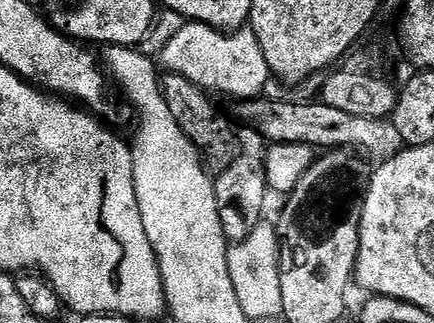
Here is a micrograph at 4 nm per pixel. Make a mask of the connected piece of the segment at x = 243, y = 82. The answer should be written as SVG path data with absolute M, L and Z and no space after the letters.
M187 21L182 29L161 45L161 48L158 62L167 73L182 75L208 92L224 92L230 96L236 96L235 98L240 100L249 100L259 97L263 93L262 88L272 78L268 62L264 59L263 49L260 48L254 31L249 28L238 28L225 32L203 22Z

